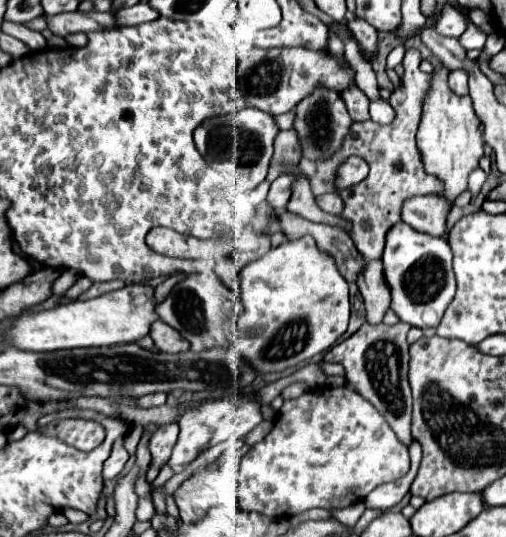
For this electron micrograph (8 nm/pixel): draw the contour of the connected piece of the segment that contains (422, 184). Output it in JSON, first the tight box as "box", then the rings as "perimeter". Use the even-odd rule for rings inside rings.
{"box":[299,48,441,258],"perimeter":[[[413,48],[407,50],[403,58],[403,68],[405,68],[405,74],[401,78],[403,88],[401,92],[393,92],[389,98],[391,106],[397,112],[391,124],[379,126],[371,120],[355,122],[349,130],[349,136],[345,138],[345,146],[341,154],[335,154],[333,158],[329,158],[329,162],[305,162],[305,160],[299,162],[301,170],[311,180],[311,190],[315,196],[325,192],[335,192],[343,198],[345,208],[341,212],[341,218],[351,224],[351,232],[349,232],[351,240],[363,258],[381,258],[385,246],[385,234],[393,224],[401,220],[399,210],[405,198],[413,198],[421,194],[437,194],[437,190],[441,190],[441,186],[437,186],[437,180],[429,178],[429,174],[421,170],[421,156],[417,154],[417,146],[415,146],[415,134],[421,122],[423,102],[433,82],[433,74],[421,72],[419,62],[421,62],[419,52]],[[351,156],[359,156],[369,164],[369,176],[359,184],[349,186],[349,190],[335,190],[335,172],[345,162],[345,158]]]}

